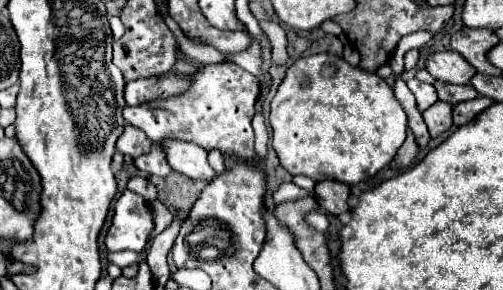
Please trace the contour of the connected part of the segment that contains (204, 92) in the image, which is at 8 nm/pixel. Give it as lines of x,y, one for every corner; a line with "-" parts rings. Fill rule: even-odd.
215,63
201,67
189,85
189,89
181,95
165,100
155,100
137,107
125,107
123,119
139,129
151,139
151,151
137,157
135,165
151,175
167,177
171,173
171,165
167,161
167,153
163,149
165,139
189,141
197,143
203,149
221,149
239,151
239,155
255,155
253,151
253,127
251,119
255,115
255,101
259,97
259,81
251,73
243,71
233,63

